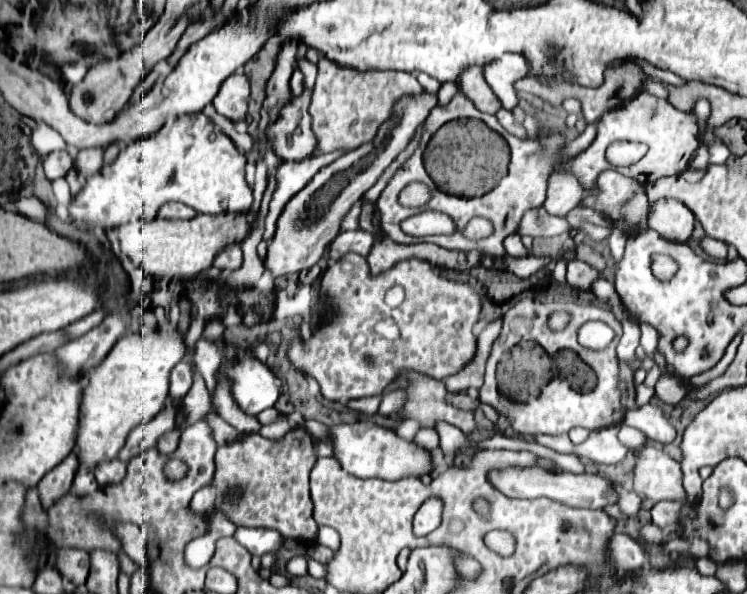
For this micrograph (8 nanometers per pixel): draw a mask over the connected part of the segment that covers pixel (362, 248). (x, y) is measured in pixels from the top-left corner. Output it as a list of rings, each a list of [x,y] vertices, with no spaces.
[[[342,232],[332,244],[330,244],[330,258],[332,260],[340,260],[344,254],[348,252],[356,252],[360,256],[368,256],[372,244],[378,240],[380,236],[368,234],[368,232]]]

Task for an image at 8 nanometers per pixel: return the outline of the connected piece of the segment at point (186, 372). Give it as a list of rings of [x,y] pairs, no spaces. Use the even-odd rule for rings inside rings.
[[[178,362],[170,372],[170,396],[184,398],[192,386],[192,368],[188,362]]]

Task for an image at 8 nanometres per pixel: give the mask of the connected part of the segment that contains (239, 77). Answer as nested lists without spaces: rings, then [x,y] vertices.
[[[238,70],[238,74],[230,74],[218,94],[212,100],[212,106],[216,108],[218,114],[234,120],[240,120],[246,116],[248,110],[248,96],[250,96],[250,82],[248,76]]]

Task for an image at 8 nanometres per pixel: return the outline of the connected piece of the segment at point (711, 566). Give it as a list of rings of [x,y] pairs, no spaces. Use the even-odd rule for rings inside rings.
[[[698,558],[698,560],[696,560],[696,568],[698,568],[698,572],[704,574],[704,576],[714,576],[718,564],[712,562],[710,558]]]

